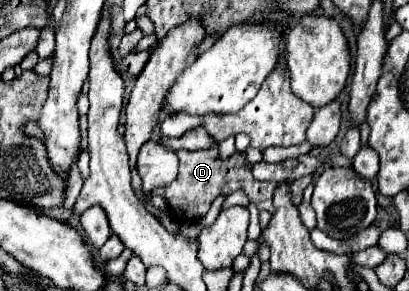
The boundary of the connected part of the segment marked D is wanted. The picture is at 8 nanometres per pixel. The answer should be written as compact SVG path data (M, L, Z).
M214 144L208 150L196 150L196 152L178 150L176 154L180 158L180 172L178 172L176 180L167 186L152 190L152 194L158 194L166 200L170 212L176 214L178 222L194 222L194 220L202 218L218 196L228 196L236 190L244 190L248 194L250 202L258 206L258 210L268 210L270 214L274 214L272 194L276 190L276 184L256 180L252 176L252 166L248 164L244 152L234 152L228 160L222 160L218 156L218 146Z

